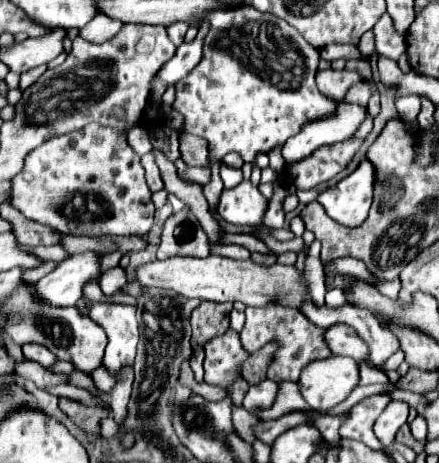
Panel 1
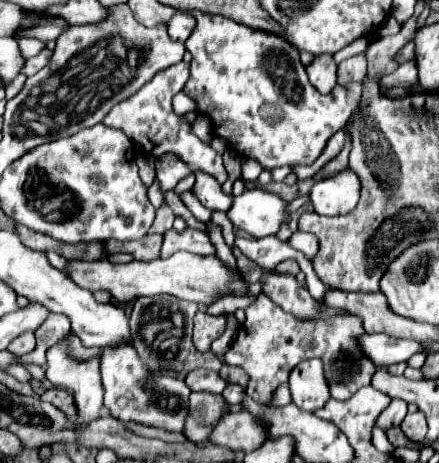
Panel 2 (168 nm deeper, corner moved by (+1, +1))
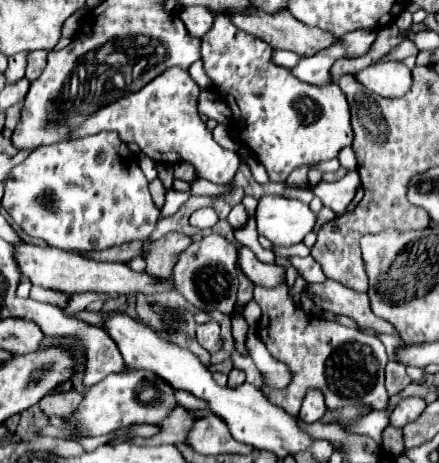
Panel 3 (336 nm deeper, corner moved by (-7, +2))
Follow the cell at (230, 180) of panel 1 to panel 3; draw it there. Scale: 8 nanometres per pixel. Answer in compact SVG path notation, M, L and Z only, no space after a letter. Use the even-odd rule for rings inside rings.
M168 68L168 72L156 76L156 80L146 84L140 92L122 96L120 100L114 100L112 104L106 104L88 116L68 134L68 140L80 140L102 130L118 132L122 142L138 144L138 148L156 162L176 164L186 160L196 168L200 178L206 178L214 184L228 184L240 166L240 158L236 152L222 148L212 138L212 132L206 128L206 124L200 120L198 94L200 88L188 72L182 68Z

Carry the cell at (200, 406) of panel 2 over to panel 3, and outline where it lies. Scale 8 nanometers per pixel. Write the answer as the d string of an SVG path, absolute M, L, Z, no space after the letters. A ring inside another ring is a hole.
M178 406L176 410L170 412L168 418L164 418L158 424L158 432L154 436L148 438L132 438L130 442L134 444L150 444L150 446L160 446L160 444L178 444L180 440L184 440L184 432L189 432L196 418L190 414L182 406Z

